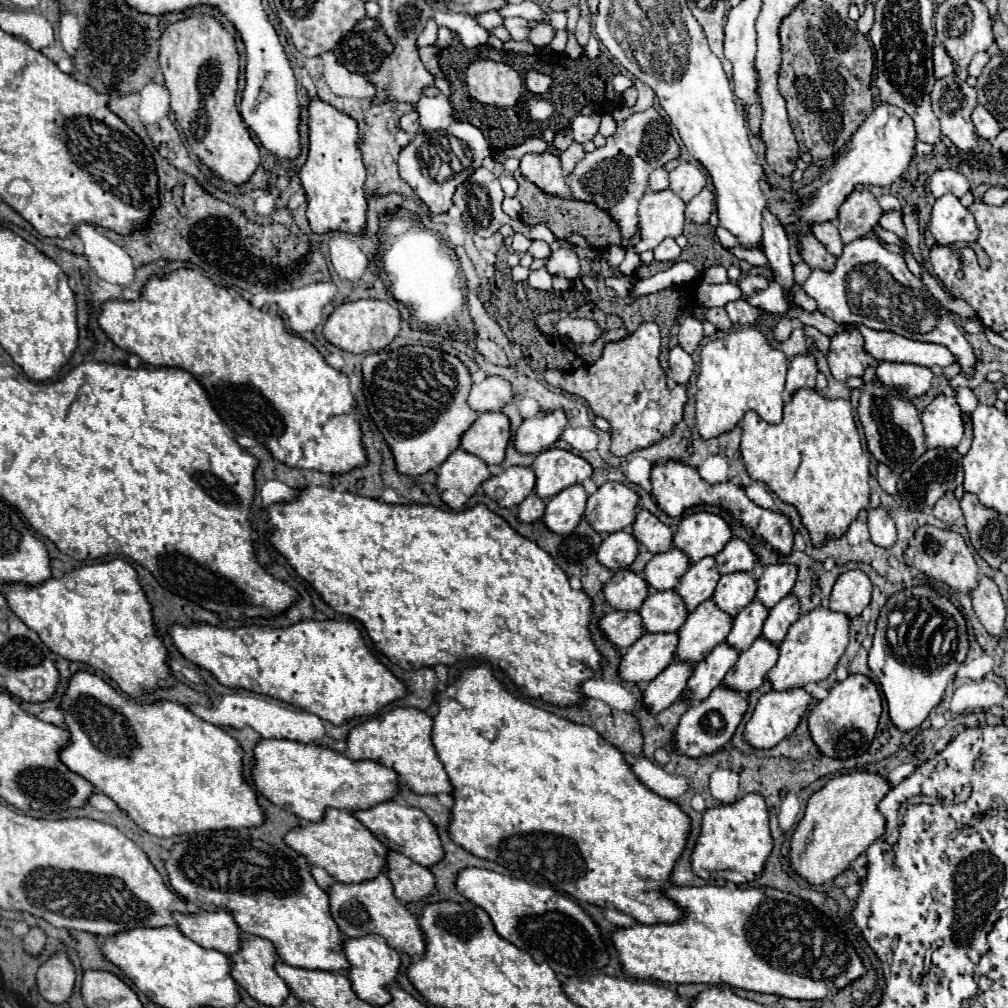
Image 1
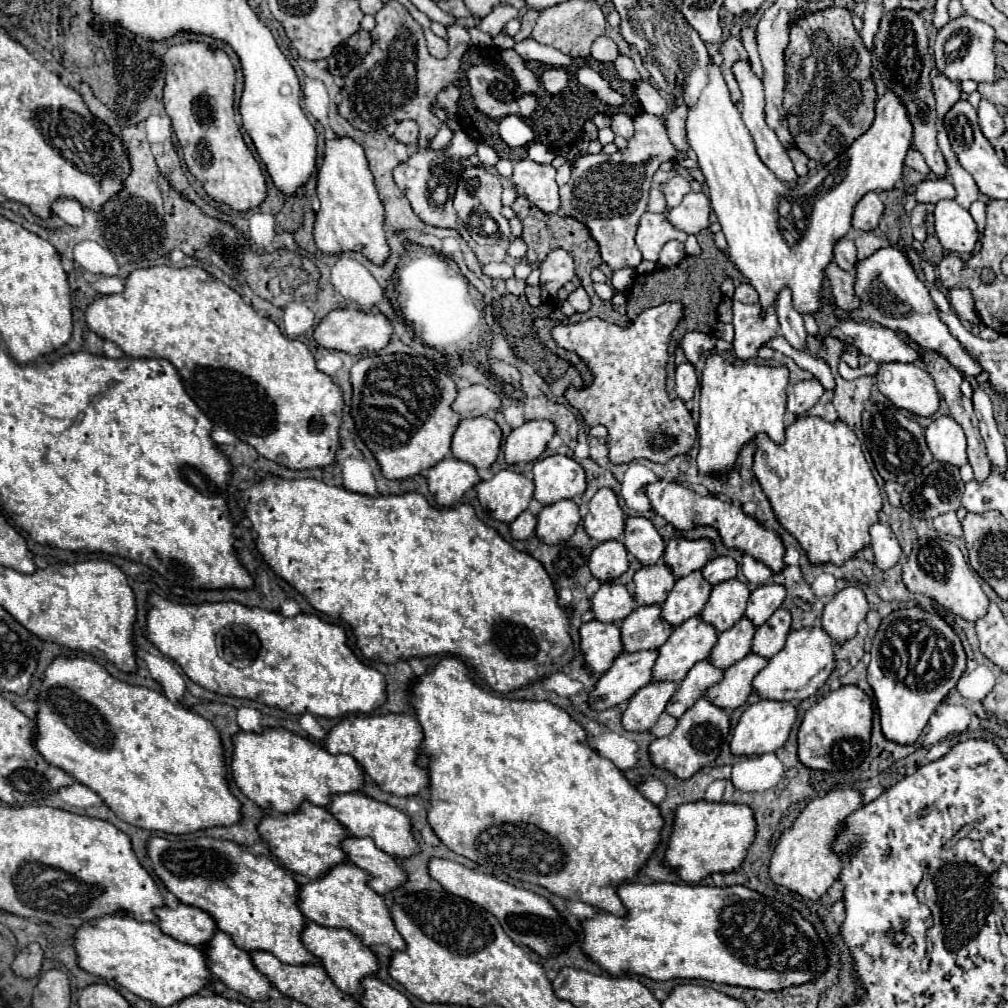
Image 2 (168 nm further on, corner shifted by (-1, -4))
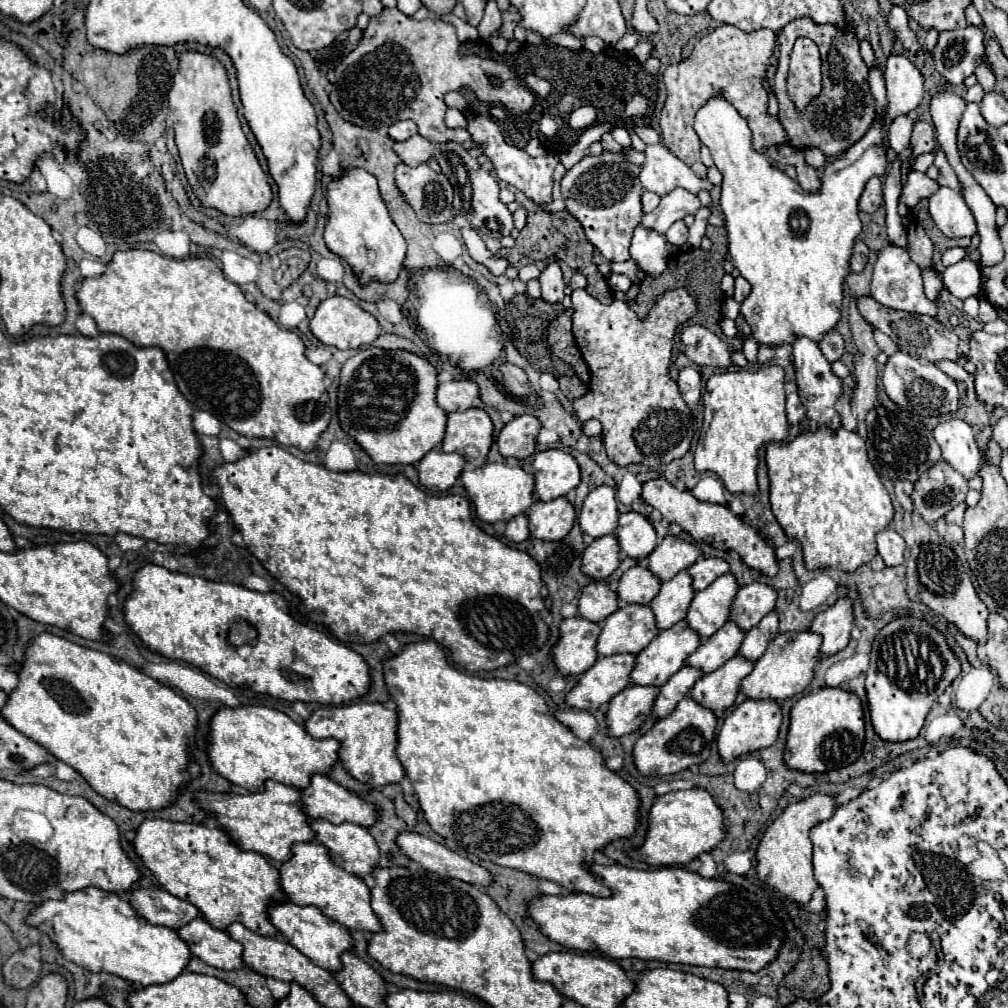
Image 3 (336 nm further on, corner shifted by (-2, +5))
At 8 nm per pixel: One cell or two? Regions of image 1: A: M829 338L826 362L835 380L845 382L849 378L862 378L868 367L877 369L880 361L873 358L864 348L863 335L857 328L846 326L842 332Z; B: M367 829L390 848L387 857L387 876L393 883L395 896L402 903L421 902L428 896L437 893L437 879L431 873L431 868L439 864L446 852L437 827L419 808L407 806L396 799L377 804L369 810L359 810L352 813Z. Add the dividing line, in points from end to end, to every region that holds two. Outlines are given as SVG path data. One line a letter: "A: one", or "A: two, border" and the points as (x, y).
A: one
B: two, border (390, 851), (399, 851), (429, 869)

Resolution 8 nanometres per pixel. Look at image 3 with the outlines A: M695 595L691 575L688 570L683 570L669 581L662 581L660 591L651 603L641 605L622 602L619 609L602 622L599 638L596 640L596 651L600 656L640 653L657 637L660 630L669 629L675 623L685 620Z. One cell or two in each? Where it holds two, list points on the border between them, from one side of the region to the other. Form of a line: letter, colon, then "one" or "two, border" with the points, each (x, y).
A: two, border (648, 604), (654, 614), (654, 621), (659, 630)

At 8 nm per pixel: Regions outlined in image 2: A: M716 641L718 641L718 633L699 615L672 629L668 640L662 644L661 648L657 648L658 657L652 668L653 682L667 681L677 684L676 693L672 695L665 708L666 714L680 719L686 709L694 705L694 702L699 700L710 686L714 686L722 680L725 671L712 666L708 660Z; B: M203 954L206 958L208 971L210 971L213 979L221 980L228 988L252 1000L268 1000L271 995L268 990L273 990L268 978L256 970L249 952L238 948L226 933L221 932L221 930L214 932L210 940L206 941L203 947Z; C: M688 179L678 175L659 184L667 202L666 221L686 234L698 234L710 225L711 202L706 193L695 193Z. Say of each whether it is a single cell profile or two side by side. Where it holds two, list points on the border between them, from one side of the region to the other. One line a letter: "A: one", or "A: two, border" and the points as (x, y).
A: two, border (707, 659), (704, 658), (698, 661), (677, 684)
B: one
C: two, border (691, 191), (676, 205), (667, 209)

